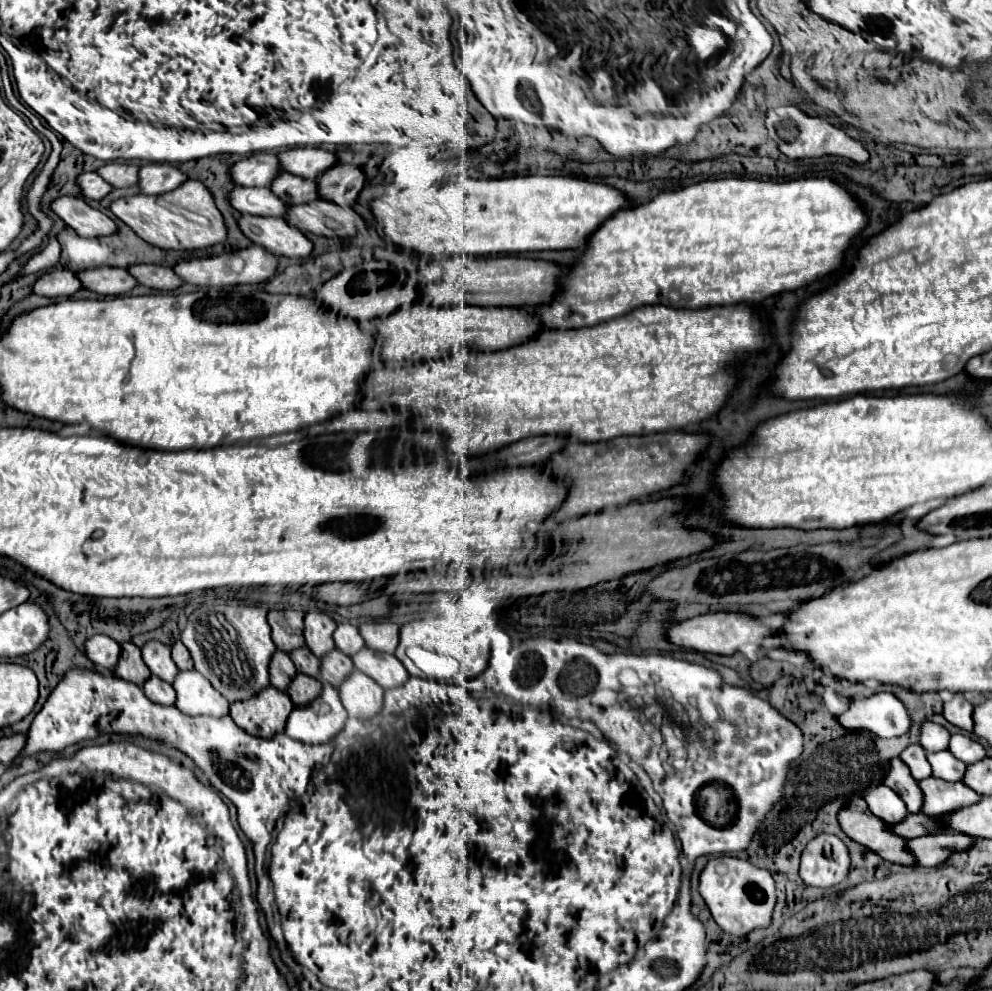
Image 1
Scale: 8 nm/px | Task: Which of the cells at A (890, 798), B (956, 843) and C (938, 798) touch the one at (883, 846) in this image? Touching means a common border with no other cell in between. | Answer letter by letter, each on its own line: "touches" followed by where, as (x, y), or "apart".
A: touches (871, 812)
B: touches (910, 853)
C: apart

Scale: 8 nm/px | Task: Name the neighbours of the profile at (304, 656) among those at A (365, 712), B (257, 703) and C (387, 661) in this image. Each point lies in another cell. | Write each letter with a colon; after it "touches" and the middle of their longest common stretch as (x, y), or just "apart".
A: apart
B: apart
C: apart

